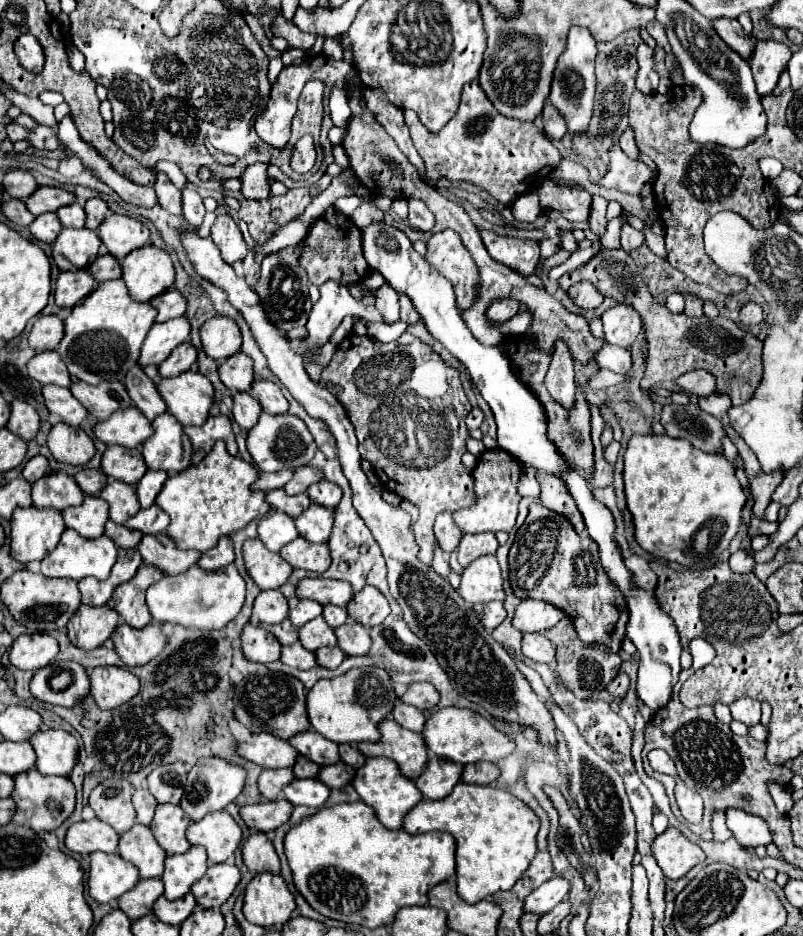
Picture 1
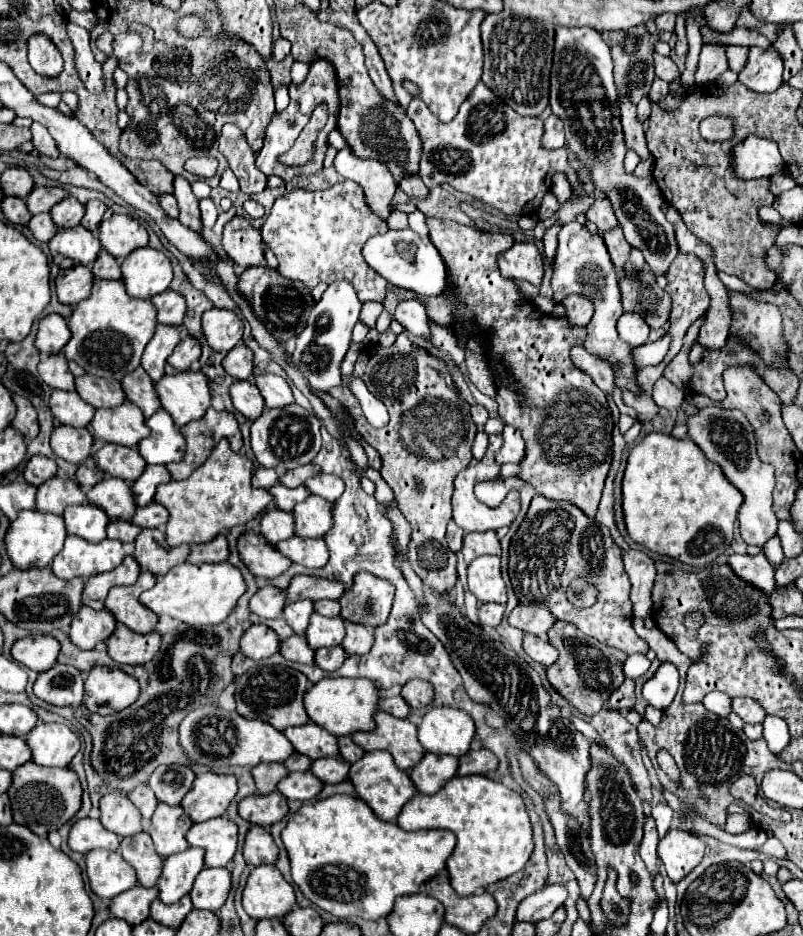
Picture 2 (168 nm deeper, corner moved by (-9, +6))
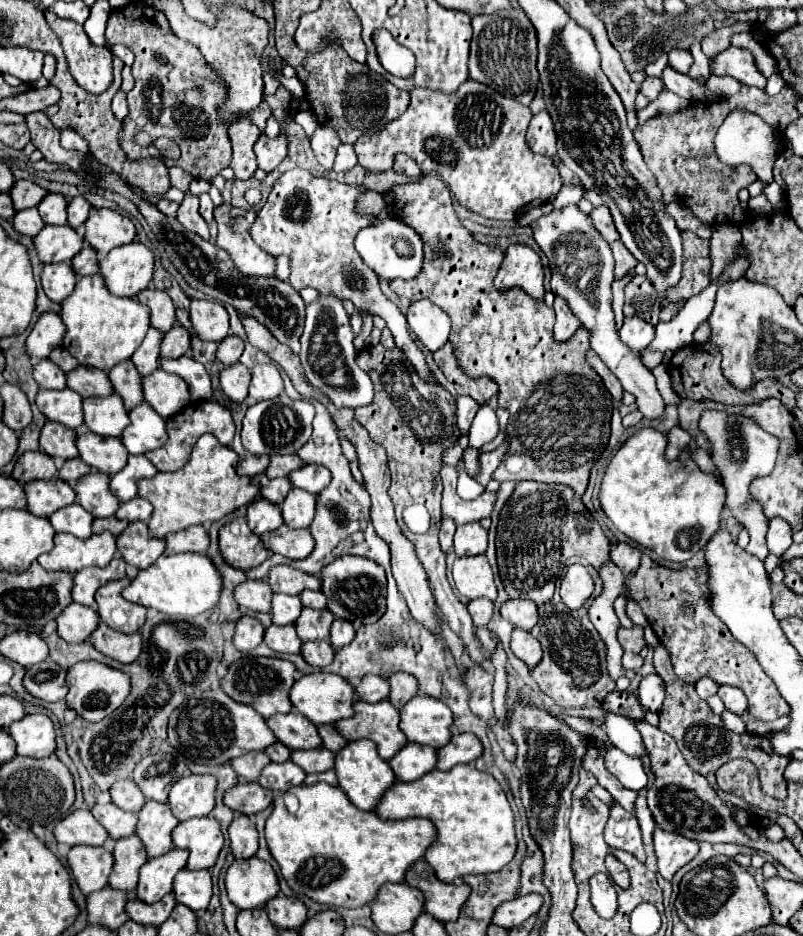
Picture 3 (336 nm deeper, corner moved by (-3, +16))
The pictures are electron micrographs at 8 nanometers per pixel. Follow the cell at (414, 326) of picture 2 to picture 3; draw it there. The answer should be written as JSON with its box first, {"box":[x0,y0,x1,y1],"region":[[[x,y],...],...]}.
{"box":[407,300,451,352],"region":[[[429,300],[413,302],[407,312],[407,322],[411,332],[427,346],[431,352],[443,348],[449,342],[451,320],[441,308]]]}

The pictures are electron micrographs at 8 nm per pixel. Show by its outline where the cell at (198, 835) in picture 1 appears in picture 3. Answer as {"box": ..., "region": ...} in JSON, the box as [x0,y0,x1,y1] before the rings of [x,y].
{"box":[173,818,223,870],"region":[[[197,818],[181,822],[173,834],[173,846],[189,850],[187,870],[211,868],[223,848],[223,834],[215,818]]]}

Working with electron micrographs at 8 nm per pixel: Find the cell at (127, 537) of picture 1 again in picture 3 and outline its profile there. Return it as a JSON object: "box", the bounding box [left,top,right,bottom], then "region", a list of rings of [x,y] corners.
{"box":[93,516,129,536],"region":[[[109,516],[109,518],[97,518],[93,520],[93,534],[101,534],[101,532],[111,532],[113,536],[119,536],[125,528],[127,528],[129,522],[125,520],[117,520],[115,516]]]}

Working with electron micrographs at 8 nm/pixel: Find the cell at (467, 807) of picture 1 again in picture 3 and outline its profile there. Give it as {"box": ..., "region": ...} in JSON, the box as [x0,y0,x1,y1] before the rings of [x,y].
{"box":[375,764,515,882],"region":[[[459,764],[447,772],[431,770],[417,782],[395,782],[377,802],[375,810],[381,818],[429,818],[437,830],[437,838],[425,852],[427,864],[441,882],[453,882],[457,876],[497,872],[515,856],[515,820],[507,796],[499,782],[471,764]]]}

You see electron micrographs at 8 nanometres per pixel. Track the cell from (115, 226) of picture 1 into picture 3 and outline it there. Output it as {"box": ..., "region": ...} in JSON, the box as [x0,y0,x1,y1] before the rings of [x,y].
{"box":[83,210,135,254],"region":[[[91,210],[89,220],[85,222],[83,238],[99,254],[107,254],[117,246],[131,244],[135,240],[135,226],[127,216],[115,210]]]}

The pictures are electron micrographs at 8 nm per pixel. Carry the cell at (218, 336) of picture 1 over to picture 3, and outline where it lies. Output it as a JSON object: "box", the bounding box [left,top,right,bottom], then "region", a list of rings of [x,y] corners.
{"box":[191,300,229,342],"region":[[[191,300],[191,324],[201,340],[219,342],[229,334],[229,314],[213,300]]]}

